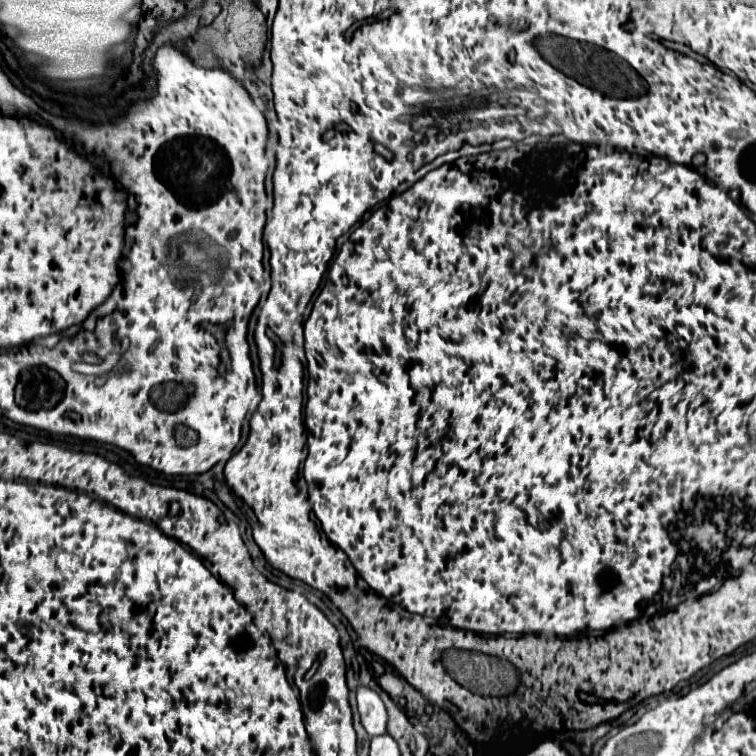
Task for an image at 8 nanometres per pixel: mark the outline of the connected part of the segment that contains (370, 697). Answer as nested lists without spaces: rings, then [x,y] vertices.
[[[358,686],[356,688],[356,700],[358,700],[358,712],[362,718],[362,726],[366,728],[366,732],[370,736],[380,736],[386,732],[386,706],[382,702],[382,698],[366,688],[366,686]]]

